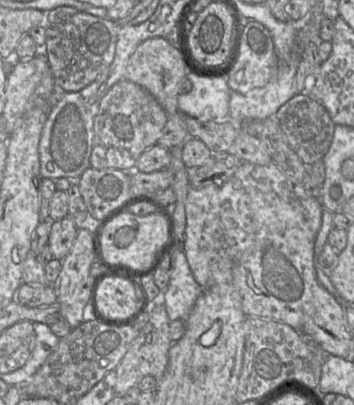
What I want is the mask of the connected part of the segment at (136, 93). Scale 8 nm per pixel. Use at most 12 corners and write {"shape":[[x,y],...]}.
{"shape":[[122,79],[100,102],[90,167],[134,170],[168,114]]}

